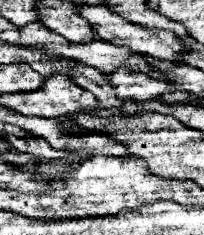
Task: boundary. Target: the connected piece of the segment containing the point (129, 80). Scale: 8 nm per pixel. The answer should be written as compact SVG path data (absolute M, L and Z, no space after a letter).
M120 69L120 71L108 73L106 77L112 83L110 87L114 89L114 95L118 99L132 97L138 101L146 101L146 99L160 97L162 93L168 93L172 89L172 83L150 79L146 73L136 73L132 69Z

